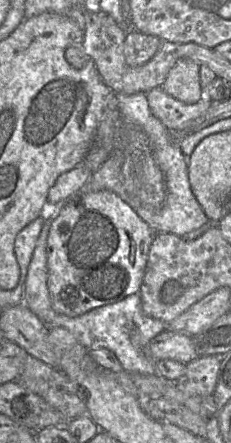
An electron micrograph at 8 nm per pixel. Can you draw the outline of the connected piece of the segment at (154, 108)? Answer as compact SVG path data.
M162 86L152 88L149 91L147 91L145 94L146 94L146 99L147 99L148 106L150 108L151 112L170 131L182 131L182 130L185 130L186 128L191 126L191 122L192 121L194 121L194 120L198 119L199 117L201 117L209 109L209 107L213 103L213 101L211 99L204 98L204 94L203 93L202 93L202 98L198 102L193 103L193 104L184 103L184 102L172 97L171 95L169 95L166 91L164 91Z

